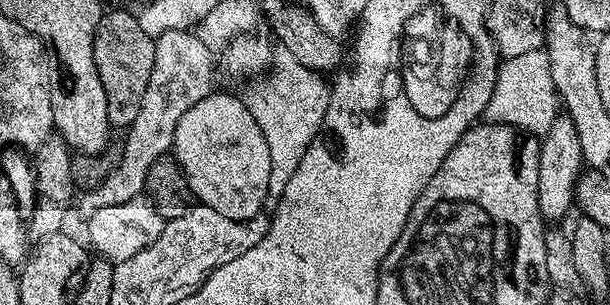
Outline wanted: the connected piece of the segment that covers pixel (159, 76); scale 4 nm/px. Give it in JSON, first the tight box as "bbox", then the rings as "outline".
{"bbox":[82,30,215,212],"outline":[[[193,30],[166,32],[154,39],[152,81],[148,81],[144,105],[140,105],[140,113],[128,129],[127,135],[130,136],[124,139],[120,165],[116,165],[116,169],[112,169],[100,185],[89,188],[83,194],[86,195],[82,199],[84,212],[108,209],[108,205],[124,205],[145,192],[148,169],[152,169],[152,161],[173,148],[180,117],[184,117],[196,101],[204,101],[204,97],[215,90],[214,59],[210,55],[213,55],[211,48],[206,47]]]}

